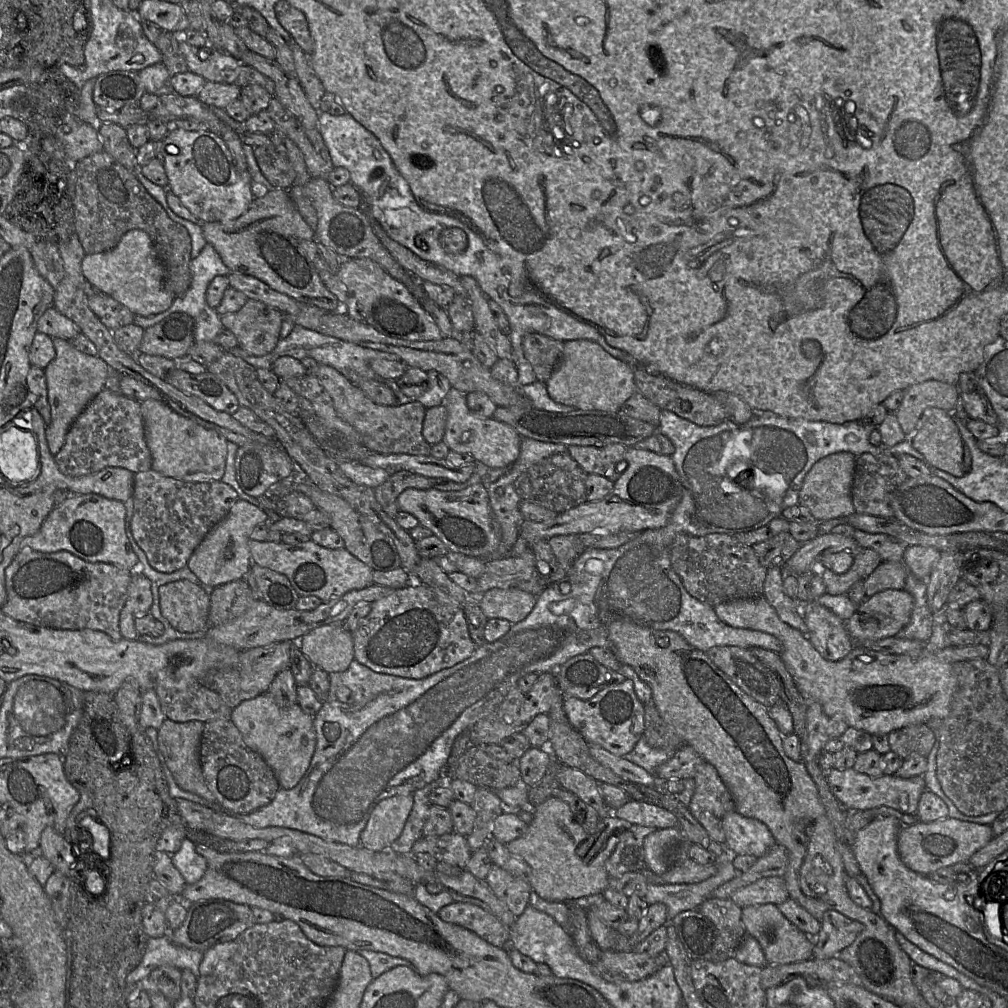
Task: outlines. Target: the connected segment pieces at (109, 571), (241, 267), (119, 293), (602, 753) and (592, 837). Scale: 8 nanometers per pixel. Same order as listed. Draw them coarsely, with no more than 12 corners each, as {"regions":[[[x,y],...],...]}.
{"regions":[[[68,551],[5,570],[14,620],[123,639],[135,571]],[[287,190],[203,222],[231,272],[341,309],[300,248],[315,232]],[[150,236],[86,254],[92,285],[135,315],[176,299]],[[588,745],[590,755],[626,781],[648,788],[664,780],[642,767]],[[550,797],[506,844],[542,899],[609,886],[605,862],[633,825],[610,815],[590,834]]]}

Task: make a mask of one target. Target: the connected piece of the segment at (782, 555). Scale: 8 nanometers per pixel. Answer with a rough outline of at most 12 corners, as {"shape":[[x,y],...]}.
{"shape":[[783,532],[753,545],[759,562],[782,567],[801,543]]}

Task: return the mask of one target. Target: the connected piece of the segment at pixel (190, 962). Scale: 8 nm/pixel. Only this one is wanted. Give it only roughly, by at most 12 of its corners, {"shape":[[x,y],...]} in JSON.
{"shape":[[169,933],[149,938],[127,986],[146,983],[162,965],[197,978],[203,953],[176,945]]}

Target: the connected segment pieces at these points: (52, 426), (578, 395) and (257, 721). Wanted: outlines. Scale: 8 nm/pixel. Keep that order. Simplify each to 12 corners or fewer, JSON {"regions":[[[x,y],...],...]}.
{"regions":[[[53,338],[44,369],[55,456],[112,368]],[[590,340],[564,342],[546,382],[557,403],[619,412],[632,365]],[[269,693],[241,702],[243,741],[294,788],[316,747],[314,717]]]}

